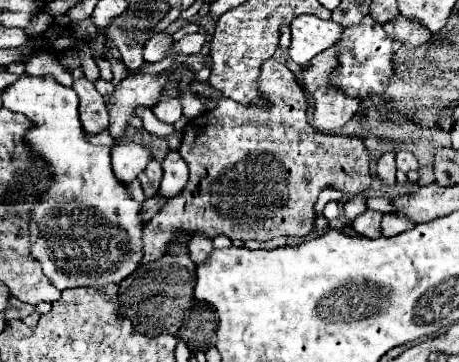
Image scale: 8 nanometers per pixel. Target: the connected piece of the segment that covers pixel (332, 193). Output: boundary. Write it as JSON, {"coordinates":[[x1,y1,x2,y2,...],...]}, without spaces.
{"coordinates":[[331,187,323,189,323,191,321,191,321,195,319,195,319,201,317,201,317,205,315,205,317,215,321,215,321,213,323,213,323,207,325,207,329,201,341,201,341,197,343,197,343,193,341,193,341,191,337,191,337,189,331,189]]}

